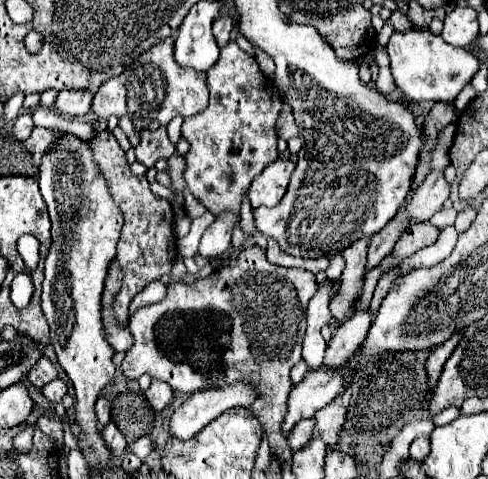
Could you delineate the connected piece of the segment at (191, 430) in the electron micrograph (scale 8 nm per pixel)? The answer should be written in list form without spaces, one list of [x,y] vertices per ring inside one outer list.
[[[238,383],[226,389],[198,391],[174,409],[170,417],[170,435],[188,441],[226,409],[248,407],[254,399],[256,393],[248,383]]]

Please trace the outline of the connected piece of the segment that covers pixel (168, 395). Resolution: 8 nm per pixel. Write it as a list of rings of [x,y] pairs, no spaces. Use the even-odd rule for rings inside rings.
[[[154,379],[150,389],[146,391],[146,399],[154,411],[164,411],[172,403],[172,397],[174,397],[174,389],[166,381]]]

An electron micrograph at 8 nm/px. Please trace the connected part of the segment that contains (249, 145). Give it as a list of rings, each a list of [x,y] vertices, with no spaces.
[[[230,41],[220,51],[218,63],[206,75],[210,105],[182,125],[182,137],[190,143],[184,181],[186,189],[202,201],[210,213],[218,215],[224,209],[238,211],[252,179],[278,159],[278,135],[274,125],[284,101],[278,87],[262,75],[254,57],[244,53],[236,41]]]

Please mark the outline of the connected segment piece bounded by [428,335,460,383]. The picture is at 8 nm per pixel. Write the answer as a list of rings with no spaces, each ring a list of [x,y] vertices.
[[[454,335],[450,341],[446,341],[444,345],[438,345],[436,349],[430,351],[430,357],[428,357],[428,373],[430,373],[430,381],[438,383],[438,377],[442,373],[442,367],[446,363],[446,359],[452,355],[454,347],[458,345],[460,341],[460,335]]]

